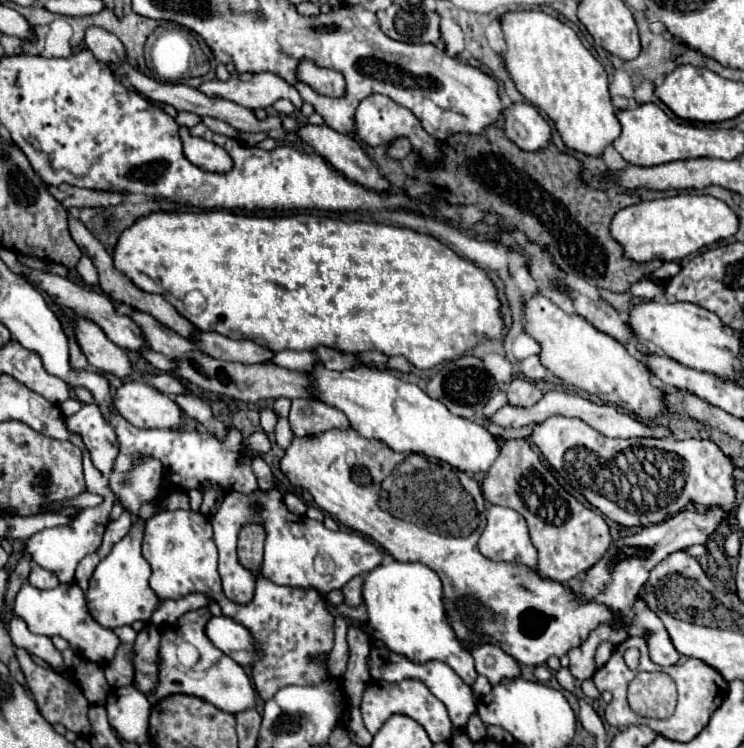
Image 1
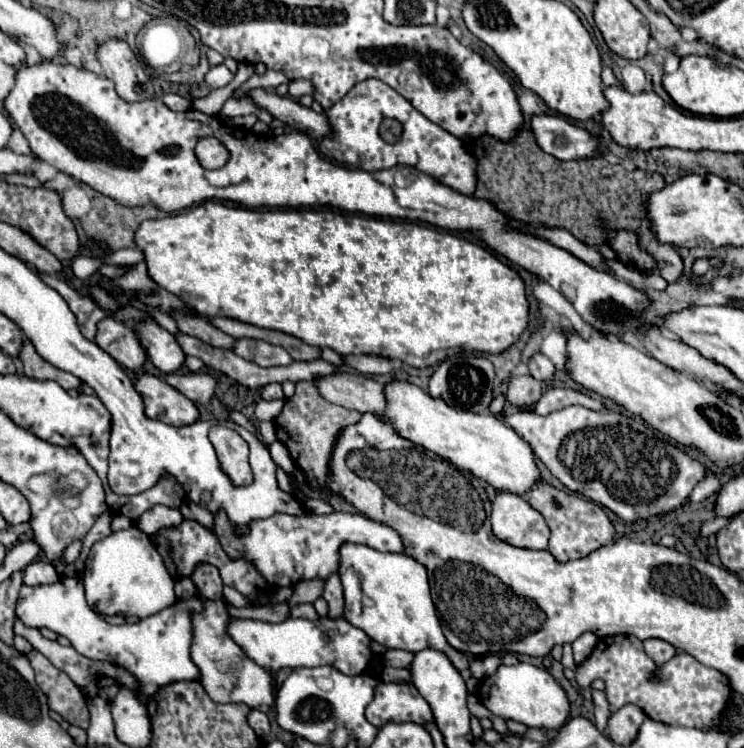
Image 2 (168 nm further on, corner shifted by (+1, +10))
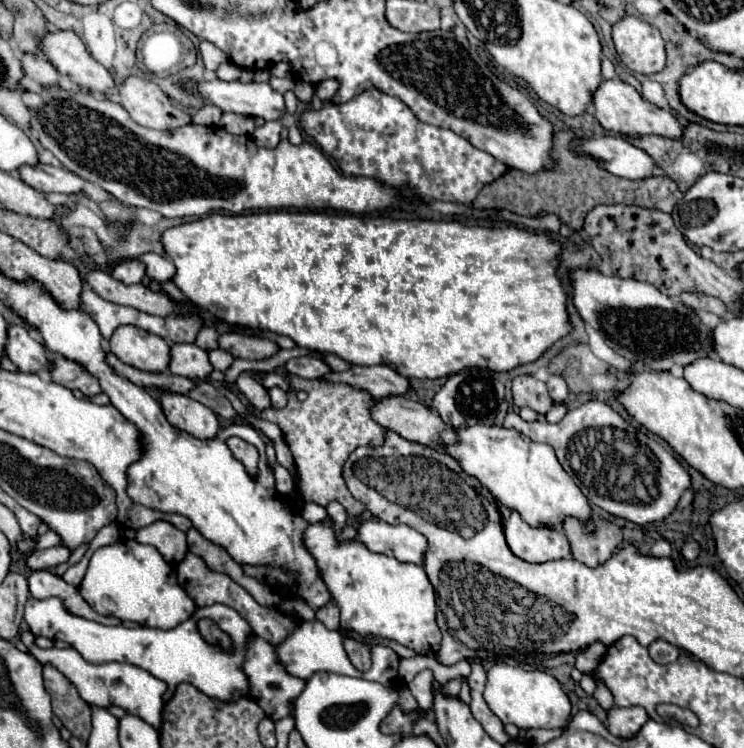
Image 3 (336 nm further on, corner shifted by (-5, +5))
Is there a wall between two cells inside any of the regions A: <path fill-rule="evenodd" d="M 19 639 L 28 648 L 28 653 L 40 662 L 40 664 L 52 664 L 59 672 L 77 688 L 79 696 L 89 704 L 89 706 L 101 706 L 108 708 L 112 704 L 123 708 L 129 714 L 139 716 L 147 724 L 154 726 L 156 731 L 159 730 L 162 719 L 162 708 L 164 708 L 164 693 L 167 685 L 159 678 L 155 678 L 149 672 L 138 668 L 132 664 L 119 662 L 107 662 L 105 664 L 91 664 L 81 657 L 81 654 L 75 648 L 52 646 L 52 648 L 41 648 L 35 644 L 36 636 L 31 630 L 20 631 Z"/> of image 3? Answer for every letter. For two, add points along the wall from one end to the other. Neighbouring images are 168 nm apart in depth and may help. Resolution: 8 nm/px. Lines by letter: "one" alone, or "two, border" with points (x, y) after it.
A: one

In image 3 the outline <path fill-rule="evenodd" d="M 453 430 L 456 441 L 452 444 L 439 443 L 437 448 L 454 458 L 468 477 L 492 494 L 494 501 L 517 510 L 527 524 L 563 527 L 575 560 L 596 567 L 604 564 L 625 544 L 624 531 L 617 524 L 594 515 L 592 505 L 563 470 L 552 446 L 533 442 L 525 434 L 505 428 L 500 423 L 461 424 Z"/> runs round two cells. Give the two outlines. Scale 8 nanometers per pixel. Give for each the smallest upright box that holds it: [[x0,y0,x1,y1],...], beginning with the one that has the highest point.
[[437,423,594,527],[561,515,625,566]]

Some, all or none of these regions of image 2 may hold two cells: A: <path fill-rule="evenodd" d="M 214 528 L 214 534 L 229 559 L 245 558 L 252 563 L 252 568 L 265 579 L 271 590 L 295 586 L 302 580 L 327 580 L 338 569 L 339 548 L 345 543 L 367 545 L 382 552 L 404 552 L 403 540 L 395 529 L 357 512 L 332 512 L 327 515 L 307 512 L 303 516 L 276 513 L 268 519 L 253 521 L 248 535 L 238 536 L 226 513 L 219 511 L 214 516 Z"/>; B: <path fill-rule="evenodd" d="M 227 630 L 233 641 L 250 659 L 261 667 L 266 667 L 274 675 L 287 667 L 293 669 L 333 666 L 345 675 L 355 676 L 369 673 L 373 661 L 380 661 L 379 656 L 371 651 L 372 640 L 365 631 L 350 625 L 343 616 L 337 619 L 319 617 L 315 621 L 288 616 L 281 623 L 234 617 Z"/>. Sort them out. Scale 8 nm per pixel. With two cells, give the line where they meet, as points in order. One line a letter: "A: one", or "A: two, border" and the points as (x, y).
A: one
B: one

